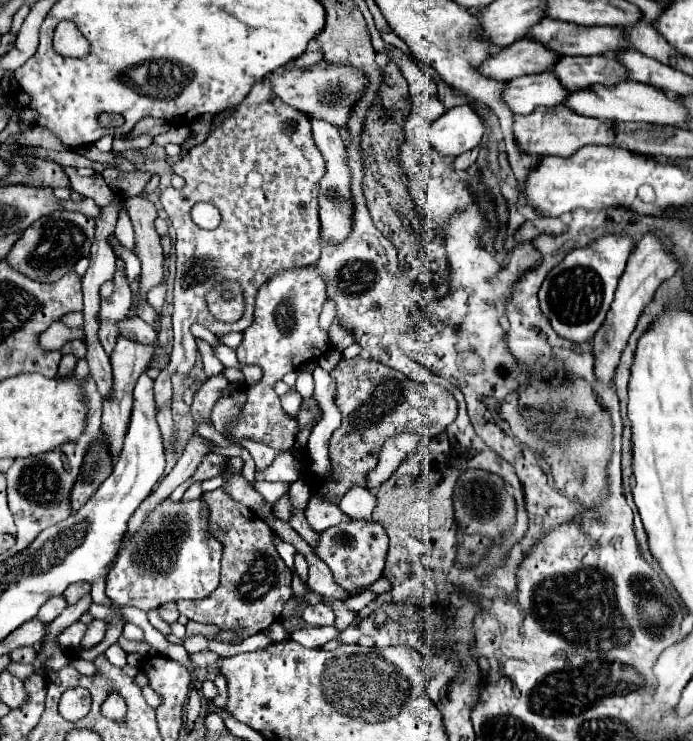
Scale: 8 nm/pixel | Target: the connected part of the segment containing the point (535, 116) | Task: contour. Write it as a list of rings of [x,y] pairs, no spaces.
[[[556,105],[552,109],[534,109],[530,115],[516,115],[514,117],[514,143],[522,153],[528,153],[528,155],[570,157],[576,149],[584,145],[612,145],[614,127],[610,121],[584,117],[584,115],[572,113],[564,105]]]

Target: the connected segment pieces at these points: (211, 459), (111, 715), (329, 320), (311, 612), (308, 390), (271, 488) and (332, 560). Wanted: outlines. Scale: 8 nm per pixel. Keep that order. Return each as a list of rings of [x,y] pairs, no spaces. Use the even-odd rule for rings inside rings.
[[[206,453],[202,463],[198,465],[196,473],[190,477],[192,481],[204,481],[204,479],[210,479],[210,477],[216,477],[220,475],[224,469],[226,469],[226,459],[222,455],[216,455],[216,453]]]
[[[112,691],[108,699],[102,703],[102,715],[112,721],[124,721],[126,717],[126,701],[118,691]]]
[[[330,299],[326,300],[322,309],[322,315],[320,315],[320,327],[328,333],[330,325],[334,323],[334,305],[330,303]]]
[[[318,603],[318,605],[308,605],[302,611],[302,619],[312,627],[314,625],[332,625],[334,623],[334,613],[326,605]]]
[[[302,369],[302,371],[298,371],[298,379],[296,379],[296,391],[304,397],[304,399],[308,399],[308,397],[312,397],[312,393],[314,393],[314,381],[312,381],[312,373],[308,373],[306,369]]]
[[[254,479],[254,489],[270,503],[274,503],[278,497],[282,497],[288,489],[288,483],[268,483],[268,481],[258,481]]]
[[[348,517],[348,521],[342,521],[318,533],[318,541],[316,541],[316,547],[312,547],[312,551],[330,567],[334,581],[342,589],[356,591],[356,589],[368,587],[382,575],[384,559],[388,551],[388,535],[384,533],[384,527],[378,521]]]

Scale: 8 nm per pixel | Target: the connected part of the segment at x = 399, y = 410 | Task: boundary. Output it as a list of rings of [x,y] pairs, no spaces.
[[[360,355],[354,359],[342,359],[330,375],[338,387],[334,403],[342,413],[342,425],[330,439],[334,475],[330,479],[314,479],[314,475],[306,471],[306,479],[312,491],[324,489],[328,499],[334,503],[338,503],[338,499],[352,485],[364,485],[364,475],[376,467],[378,453],[388,437],[404,431],[420,437],[434,437],[442,433],[458,415],[458,405],[450,389],[438,383],[424,385],[410,381],[400,371]]]

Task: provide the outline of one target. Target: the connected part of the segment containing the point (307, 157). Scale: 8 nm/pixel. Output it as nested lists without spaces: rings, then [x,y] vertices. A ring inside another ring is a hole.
[[[268,79],[256,83],[252,91],[246,95],[246,99],[236,107],[230,119],[222,123],[222,127],[216,127],[208,139],[188,151],[184,159],[172,165],[174,173],[182,175],[186,179],[186,185],[182,189],[164,189],[160,193],[160,201],[164,211],[168,213],[168,219],[176,231],[176,281],[174,281],[174,349],[180,349],[186,355],[186,333],[190,331],[192,323],[200,323],[208,327],[212,333],[228,333],[228,331],[244,331],[252,323],[254,313],[254,297],[262,283],[266,283],[270,277],[274,277],[280,271],[306,267],[318,261],[320,257],[320,217],[318,217],[318,201],[316,193],[320,189],[320,179],[326,173],[324,157],[318,153],[318,147],[312,139],[312,129],[308,123],[308,117],[304,117],[298,109],[292,109],[280,101],[270,85]],[[196,203],[212,203],[218,207],[222,215],[220,227],[214,231],[200,229],[192,217],[190,211]],[[222,281],[238,281],[244,291],[244,313],[236,323],[224,323],[218,321],[210,311],[206,303],[206,295],[214,285],[220,285]]]

